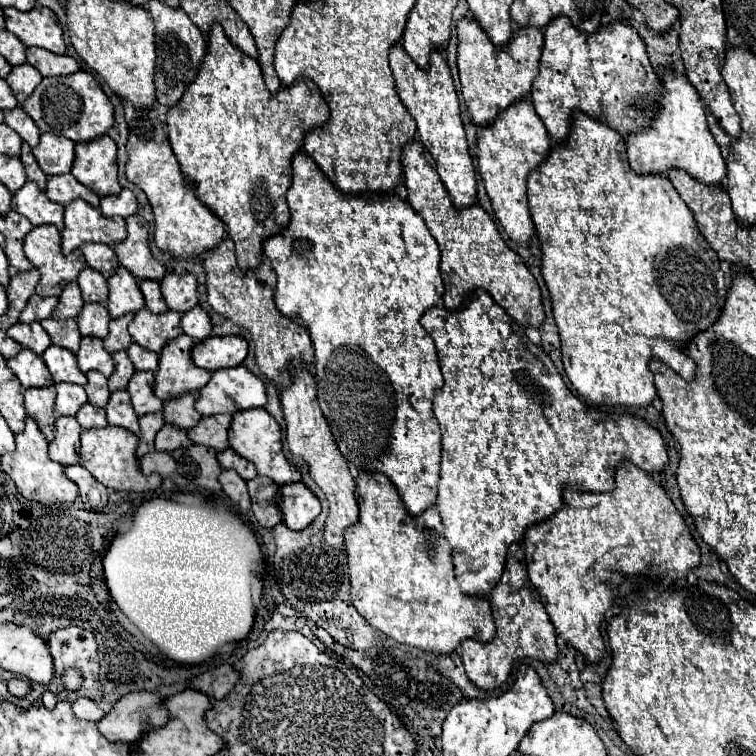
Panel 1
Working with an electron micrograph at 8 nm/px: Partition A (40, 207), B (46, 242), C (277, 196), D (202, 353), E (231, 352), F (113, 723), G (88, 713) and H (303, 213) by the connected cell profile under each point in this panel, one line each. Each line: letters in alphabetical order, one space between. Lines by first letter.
A
B
C
D E
F
G
H

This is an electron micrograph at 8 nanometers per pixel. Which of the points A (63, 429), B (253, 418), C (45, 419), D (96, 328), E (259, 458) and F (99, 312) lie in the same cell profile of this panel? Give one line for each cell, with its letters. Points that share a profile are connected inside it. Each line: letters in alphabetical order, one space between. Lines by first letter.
A
B E
C
D F

